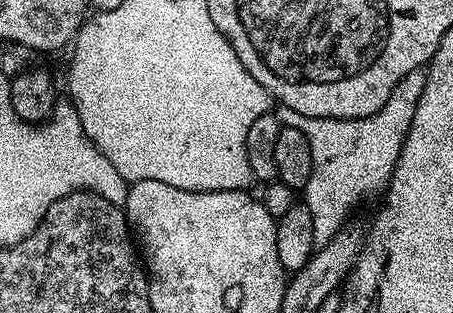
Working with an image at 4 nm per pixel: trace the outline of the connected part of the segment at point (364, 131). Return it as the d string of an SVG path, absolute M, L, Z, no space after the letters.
M413 68L413 72L393 88L383 107L373 116L364 118L301 116L301 112L293 112L293 108L288 106L278 107L280 123L301 128L305 140L309 140L309 152L313 152L313 172L309 172L309 184L301 191L301 198L309 208L309 216L313 216L316 247L329 244L337 232L348 225L351 210L358 208L359 201L370 190L382 191L390 183L426 83L426 69Z

